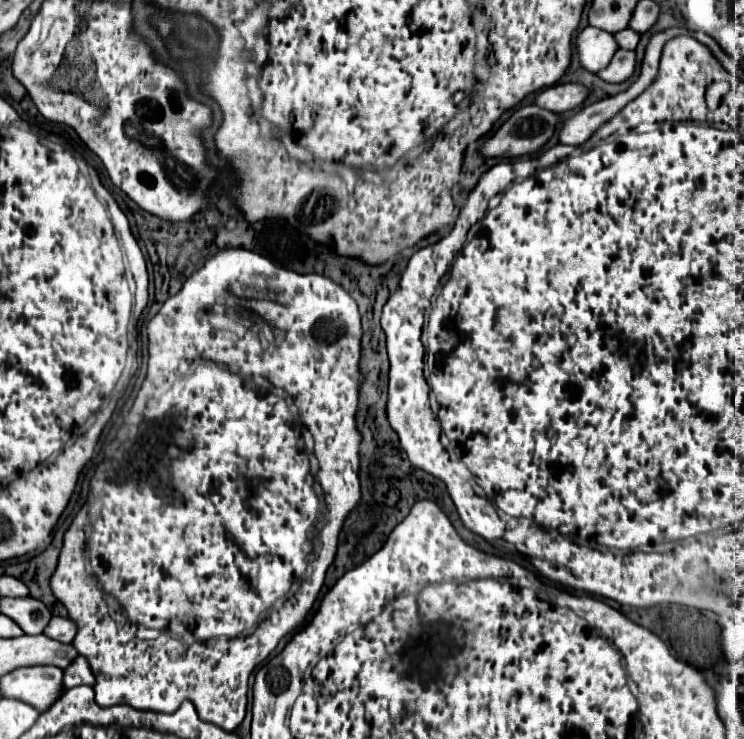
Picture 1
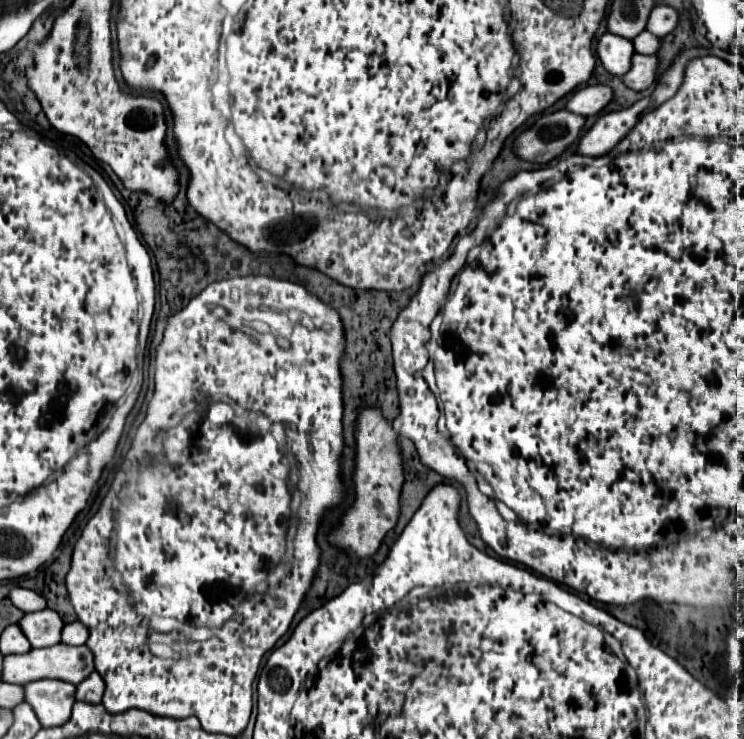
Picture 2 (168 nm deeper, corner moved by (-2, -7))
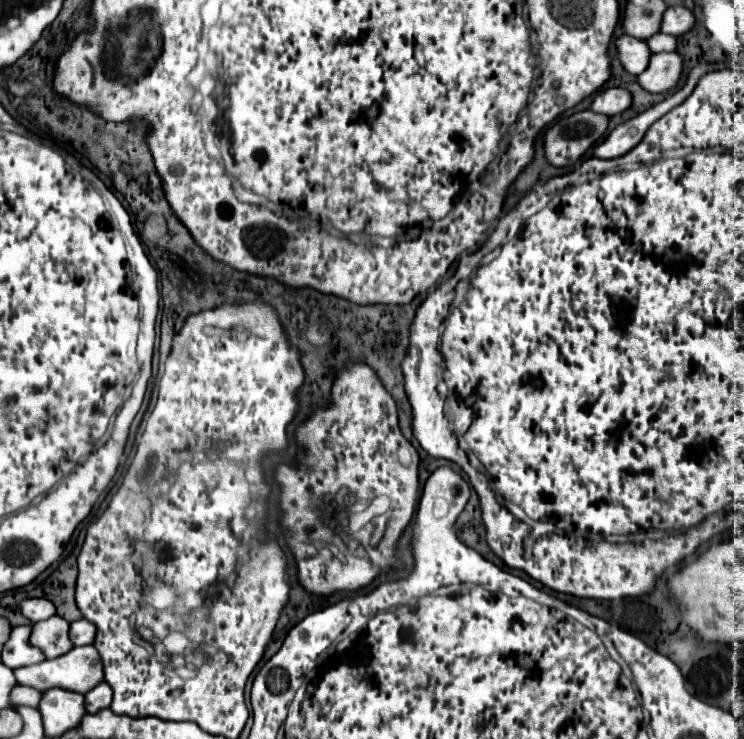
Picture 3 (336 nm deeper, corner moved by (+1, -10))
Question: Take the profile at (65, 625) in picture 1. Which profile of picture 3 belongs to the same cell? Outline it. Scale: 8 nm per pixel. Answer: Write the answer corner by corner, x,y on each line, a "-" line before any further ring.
76,620
70,624
70,640
74,646
92,644
96,636
96,626
88,620

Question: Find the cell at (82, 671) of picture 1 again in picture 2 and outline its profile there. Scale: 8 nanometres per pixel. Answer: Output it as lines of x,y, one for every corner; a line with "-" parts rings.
97,671
91,673
91,677
87,677
83,683
77,685
77,701
85,701
85,703
101,703
103,693
101,693
101,675

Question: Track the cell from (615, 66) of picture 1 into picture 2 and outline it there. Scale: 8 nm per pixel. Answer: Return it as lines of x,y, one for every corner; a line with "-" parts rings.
635,53
631,73
625,73
623,81
625,81
627,87
631,87
635,91
643,91
643,89
647,89
655,83
657,67
659,67
657,55
639,55
639,53

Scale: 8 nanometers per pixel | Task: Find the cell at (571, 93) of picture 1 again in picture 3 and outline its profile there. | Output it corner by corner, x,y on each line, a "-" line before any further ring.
606,88
594,96
590,110
598,114
614,116
624,112
630,106
630,102
632,102
632,96
630,92
626,92
626,88

